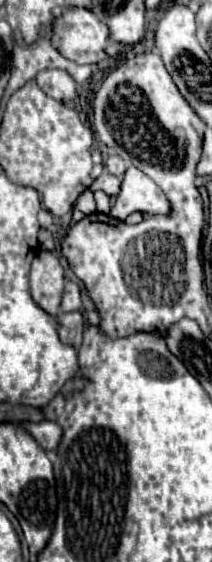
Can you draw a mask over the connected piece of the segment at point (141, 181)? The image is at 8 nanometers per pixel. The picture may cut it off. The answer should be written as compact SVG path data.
M129 167L125 171L121 193L117 195L115 207L111 209L111 217L123 221L133 211L149 215L167 215L167 211L171 211L171 203L167 203L167 197L157 187L157 183L143 175L143 171L137 167Z

